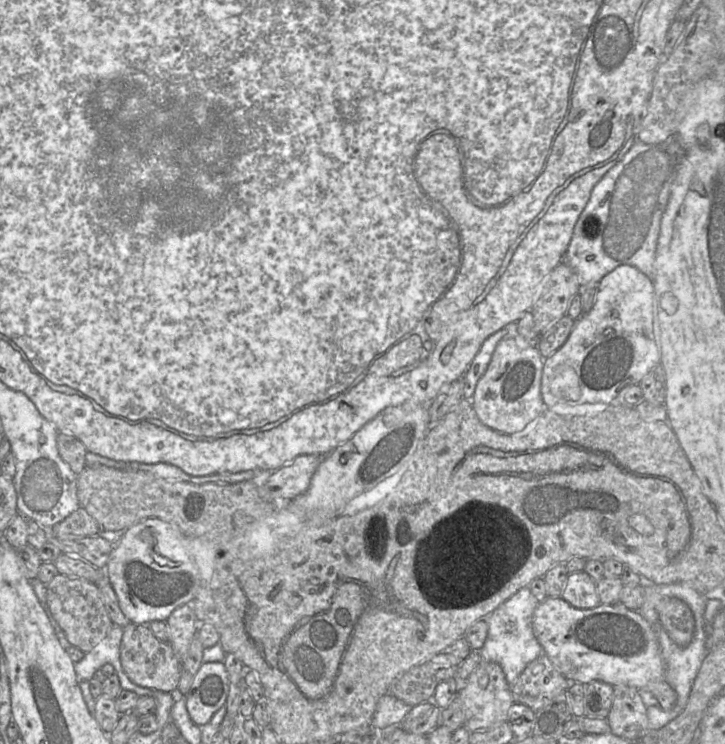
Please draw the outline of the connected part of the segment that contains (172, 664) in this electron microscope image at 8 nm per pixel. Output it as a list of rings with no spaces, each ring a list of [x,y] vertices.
[[[129,623],[123,629],[120,661],[129,680],[143,688],[158,690],[177,696],[182,664],[168,642],[158,640],[148,625]]]

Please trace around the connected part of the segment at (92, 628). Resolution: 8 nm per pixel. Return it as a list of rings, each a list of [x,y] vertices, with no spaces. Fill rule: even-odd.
[[[58,573],[46,585],[46,598],[48,608],[68,642],[85,654],[105,638],[113,625],[97,585],[86,579]]]

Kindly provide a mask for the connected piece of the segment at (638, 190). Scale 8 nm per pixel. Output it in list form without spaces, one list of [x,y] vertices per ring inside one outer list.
[[[675,137],[661,144],[644,144],[636,140],[623,158],[596,184],[574,225],[564,255],[564,262],[577,274],[581,287],[597,285],[605,275],[621,265],[631,265],[653,281],[661,219],[669,200],[671,184],[683,156],[684,151]]]

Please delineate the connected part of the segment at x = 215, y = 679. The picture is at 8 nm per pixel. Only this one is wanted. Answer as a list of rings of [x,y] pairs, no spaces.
[[[203,662],[184,696],[193,723],[202,727],[226,705],[230,680],[223,662]]]

